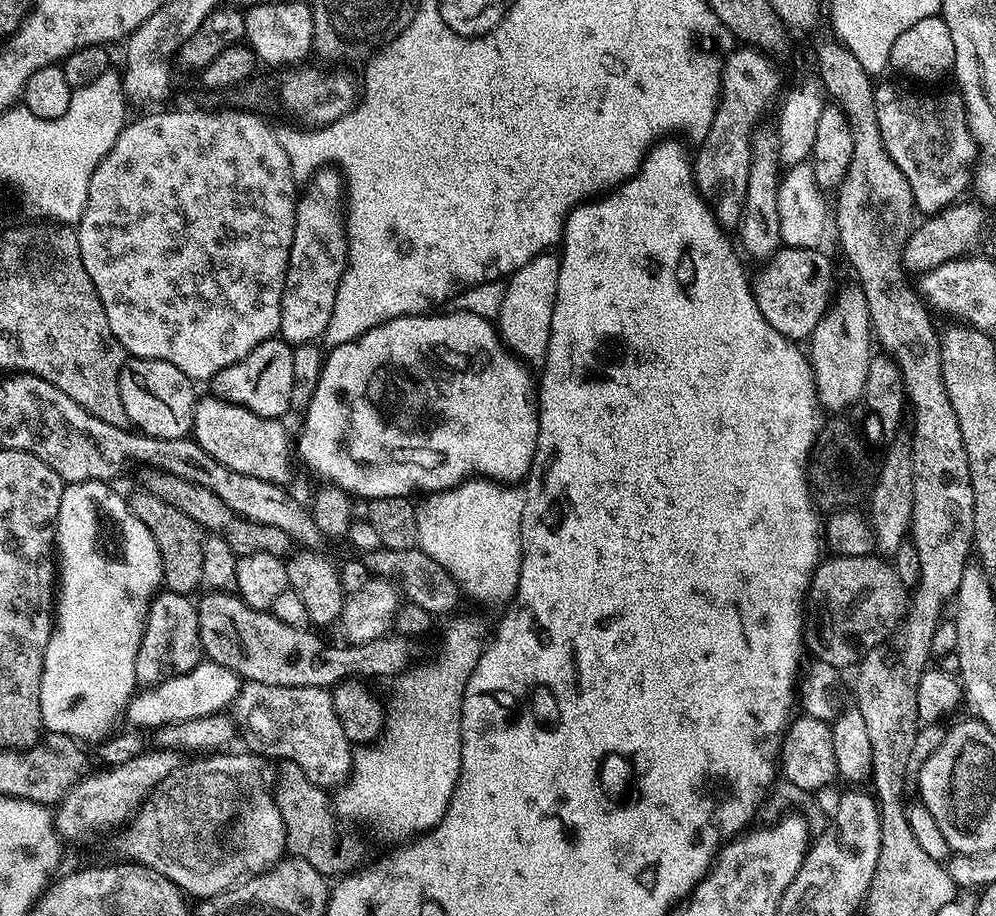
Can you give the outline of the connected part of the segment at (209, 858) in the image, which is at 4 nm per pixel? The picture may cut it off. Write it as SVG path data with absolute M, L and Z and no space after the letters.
M229 751L227 754L208 754L203 758L196 758L193 764L181 763L180 767L174 769L166 779L153 790L152 795L145 800L139 812L133 817L132 823L127 827L124 838L124 852L129 861L135 862L141 868L149 868L158 874L162 874L170 882L174 882L181 892L189 897L205 898L218 895L228 888L235 888L237 884L245 881L250 876L260 876L263 872L269 872L275 868L281 860L285 859L288 846L286 826L284 825L284 814L278 803L278 796L272 793L272 784L268 781L268 768L265 757L253 754L251 751L244 752Z

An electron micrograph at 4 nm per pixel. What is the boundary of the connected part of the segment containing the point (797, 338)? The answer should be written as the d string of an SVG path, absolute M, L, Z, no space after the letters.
M781 247L780 251L767 261L766 270L754 278L754 291L758 310L762 310L762 318L766 318L766 322L770 322L770 326L774 326L774 330L778 330L778 334L782 334L793 342L804 342L811 337L814 326L818 326L818 322L828 311L830 301L834 296L832 264L822 253L823 251L810 248Z

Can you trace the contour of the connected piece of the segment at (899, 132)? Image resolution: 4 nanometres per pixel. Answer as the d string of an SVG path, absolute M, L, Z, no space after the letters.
M896 84L875 85L876 109L878 110L878 130L882 130L882 142L894 158L898 170L910 182L912 200L921 213L935 214L961 199L964 191L969 191L974 180L974 169L978 164L978 145L968 125L968 107L959 91L952 92L911 92Z

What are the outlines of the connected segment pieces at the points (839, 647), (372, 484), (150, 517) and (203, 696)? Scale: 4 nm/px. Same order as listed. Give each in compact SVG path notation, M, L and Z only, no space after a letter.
M832 554L828 558L829 560L821 559L817 563L816 570L810 577L810 604L812 600L812 612L820 616L820 636L812 636L809 640L807 637L806 648L813 652L811 655L815 659L826 662L837 670L851 669L859 665L860 659L874 650L874 646L878 646L895 632L897 624L904 618L910 596L903 582L896 577L895 567L889 563L883 564L879 555L846 557Z
M449 311L449 316L436 316L437 314L421 314L419 316L399 316L393 320L387 320L384 324L379 324L376 328L372 328L366 334L359 336L357 340L346 342L342 346L331 349L323 357L323 368L321 370L321 377L318 378L317 389L314 390L313 397L310 398L308 408L302 412L304 417L304 425L300 428L300 441L295 441L294 448L300 451L300 460L313 472L316 476L321 476L324 482L327 482L333 488L340 488L343 492L348 493L353 498L364 496L365 501L377 500L378 498L386 498L387 496L407 496L411 497L412 492L420 492L419 494L431 494L433 492L441 492L447 488L454 488L458 484L464 483L475 473L477 477L487 478L497 482L520 482L528 475L528 471L532 468L532 459L536 453L536 439L538 438L538 408L534 403L534 380L528 377L528 372L523 363L519 359L513 358L511 355L506 354L505 349L502 347L501 341L498 339L497 331L493 325L487 320L483 320L477 314L459 311Z
M155 491L136 492L127 497L130 510L146 530L150 530L154 538L154 546L158 546L158 554L162 560L162 584L165 589L176 592L179 595L191 597L192 591L202 584L202 542L205 533L194 522L194 518L186 518L182 510L174 510L170 502L162 502L162 498L156 496Z
M201 662L196 668L181 671L181 676L169 675L167 678L144 686L129 700L126 718L133 729L156 728L163 730L167 724L181 724L194 718L209 716L215 712L223 712L235 701L240 693L242 683L239 676L234 675L226 666L218 666L211 662Z

